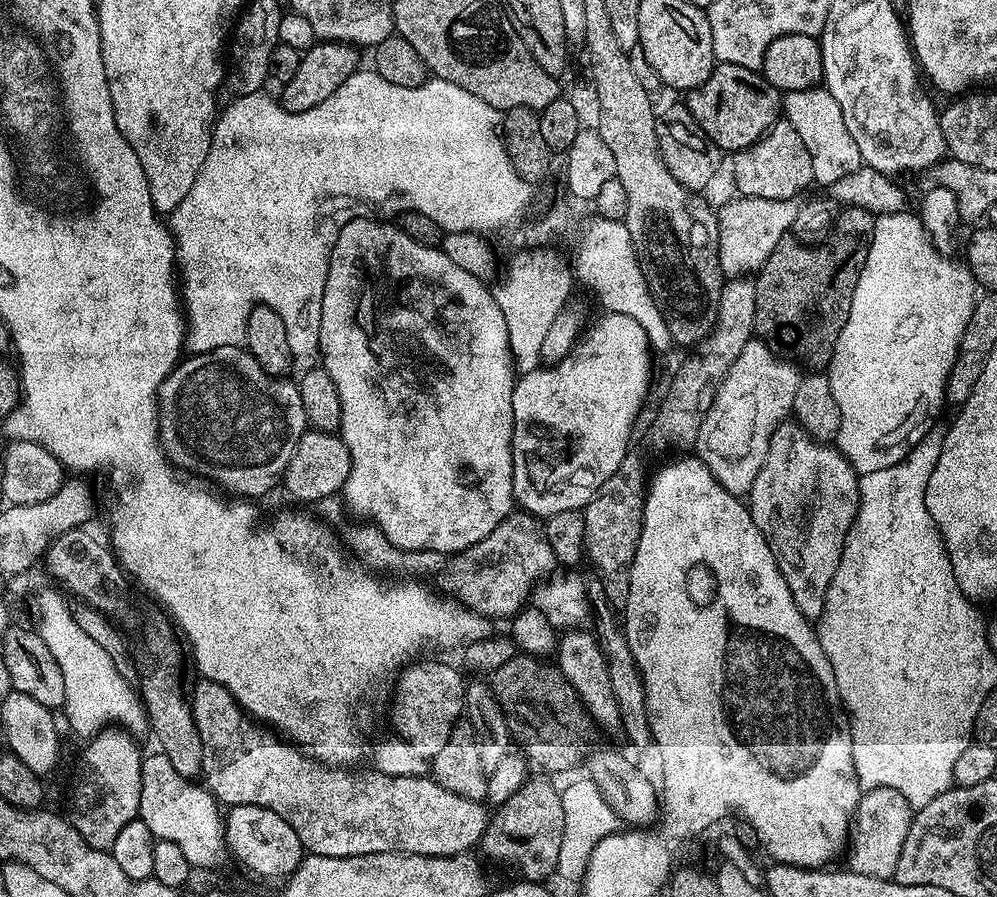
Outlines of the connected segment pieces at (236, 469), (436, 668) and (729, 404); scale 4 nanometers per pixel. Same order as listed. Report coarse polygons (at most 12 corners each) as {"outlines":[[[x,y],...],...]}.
{"outlines":[[[244,346],[181,359],[160,446],[236,498],[284,479],[299,383]],[[412,662],[392,724],[417,754],[446,746],[464,710],[459,667]],[[765,341],[734,358],[694,452],[743,497],[802,372]]]}

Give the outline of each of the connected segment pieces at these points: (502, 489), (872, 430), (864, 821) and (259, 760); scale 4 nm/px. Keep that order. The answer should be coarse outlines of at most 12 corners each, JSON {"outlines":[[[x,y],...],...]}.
{"outlines":[[[395,223],[334,242],[342,499],[455,554],[512,515],[491,287]],[[876,216],[826,369],[857,474],[906,458],[978,301]],[[889,788],[856,806],[847,871],[891,880],[914,809]],[[190,692],[202,780],[326,858],[462,856],[490,821],[431,775],[351,776]]]}

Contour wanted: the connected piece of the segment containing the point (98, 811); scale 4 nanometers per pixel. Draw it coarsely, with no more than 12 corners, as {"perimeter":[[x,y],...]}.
{"perimeter":[[118,726],[89,739],[70,819],[111,849],[139,815],[144,756]]}

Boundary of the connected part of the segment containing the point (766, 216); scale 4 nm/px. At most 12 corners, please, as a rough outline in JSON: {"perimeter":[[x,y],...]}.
{"perimeter":[[737,195],[719,209],[720,270],[759,272],[801,201]]}

